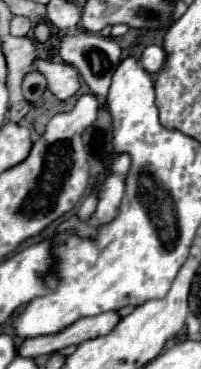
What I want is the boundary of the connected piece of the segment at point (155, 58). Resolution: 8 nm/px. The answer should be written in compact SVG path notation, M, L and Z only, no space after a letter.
M155 44L147 46L147 48L143 50L141 64L143 64L143 68L145 68L149 74L159 72L159 70L163 68L163 64L165 64L165 50L163 50L161 46L155 46Z

